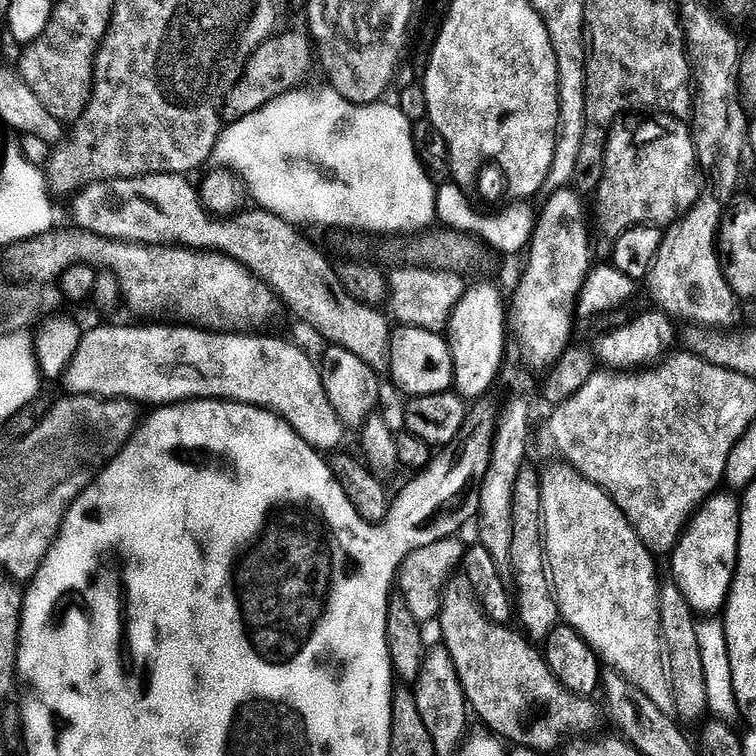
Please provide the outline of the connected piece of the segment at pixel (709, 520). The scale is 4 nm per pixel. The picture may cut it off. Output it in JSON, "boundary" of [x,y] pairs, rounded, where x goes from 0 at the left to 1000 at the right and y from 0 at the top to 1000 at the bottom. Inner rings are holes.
{"boundary":[[[943,653],[926,667],[886,735],[892,769],[913,803],[926,812],[947,812],[956,806],[974,758],[980,663],[952,655]]]}

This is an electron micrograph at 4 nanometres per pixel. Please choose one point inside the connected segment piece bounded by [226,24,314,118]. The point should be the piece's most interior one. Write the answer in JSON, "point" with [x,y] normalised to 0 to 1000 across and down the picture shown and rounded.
{"point":[373,85]}

